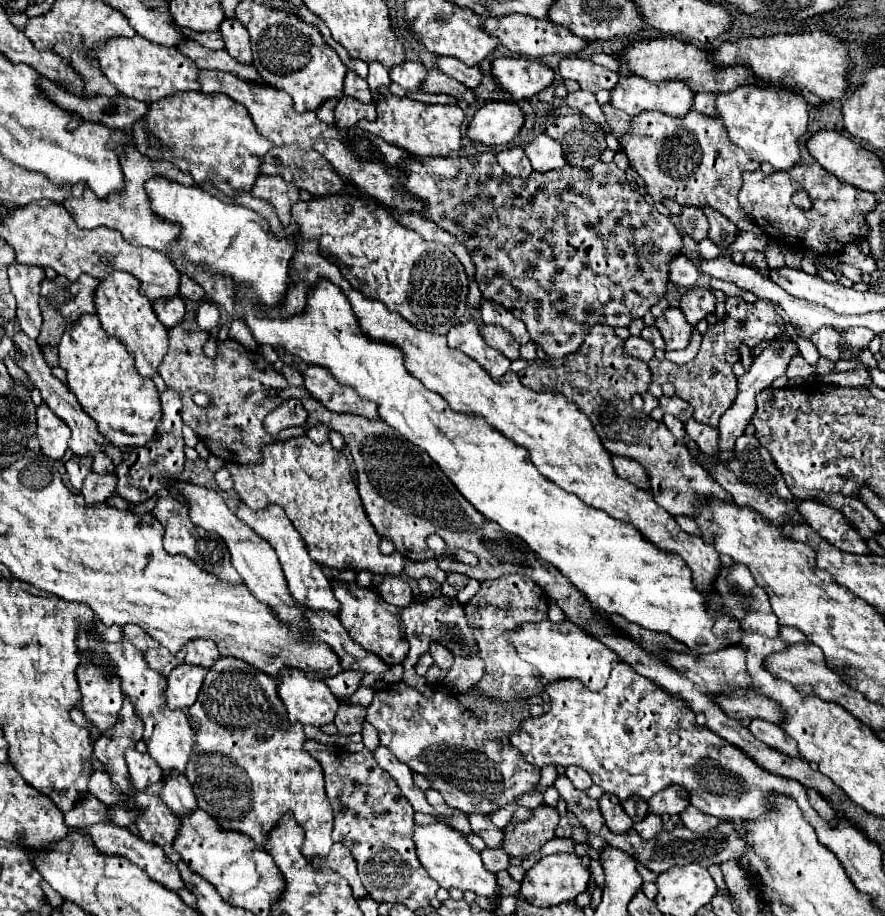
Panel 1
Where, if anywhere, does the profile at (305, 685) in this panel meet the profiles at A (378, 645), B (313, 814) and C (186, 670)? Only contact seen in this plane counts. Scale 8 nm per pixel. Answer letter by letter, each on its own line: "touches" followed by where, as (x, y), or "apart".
A: apart
B: touches (284, 706)
C: apart

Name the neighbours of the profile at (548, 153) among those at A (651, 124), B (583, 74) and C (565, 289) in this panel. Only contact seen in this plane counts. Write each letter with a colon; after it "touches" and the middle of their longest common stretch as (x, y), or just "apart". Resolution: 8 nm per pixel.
A: apart
B: apart
C: touches (548, 170)

